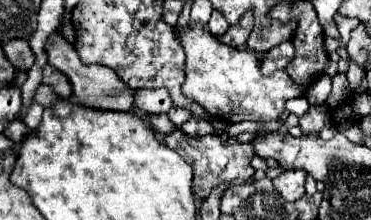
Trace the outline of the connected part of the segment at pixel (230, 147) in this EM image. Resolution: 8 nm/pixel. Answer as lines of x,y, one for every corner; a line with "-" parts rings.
175,128
173,132
169,132
165,136
163,142
177,142
175,150
193,166
195,170
195,178
193,178
193,192
205,200
213,188
217,188
223,182
247,182
255,170
251,168
251,158
253,158
253,146
249,142
237,142
235,138
229,138
227,144
223,144
223,140
213,134
213,136
203,136
203,138
191,138
187,134
183,134
183,130

